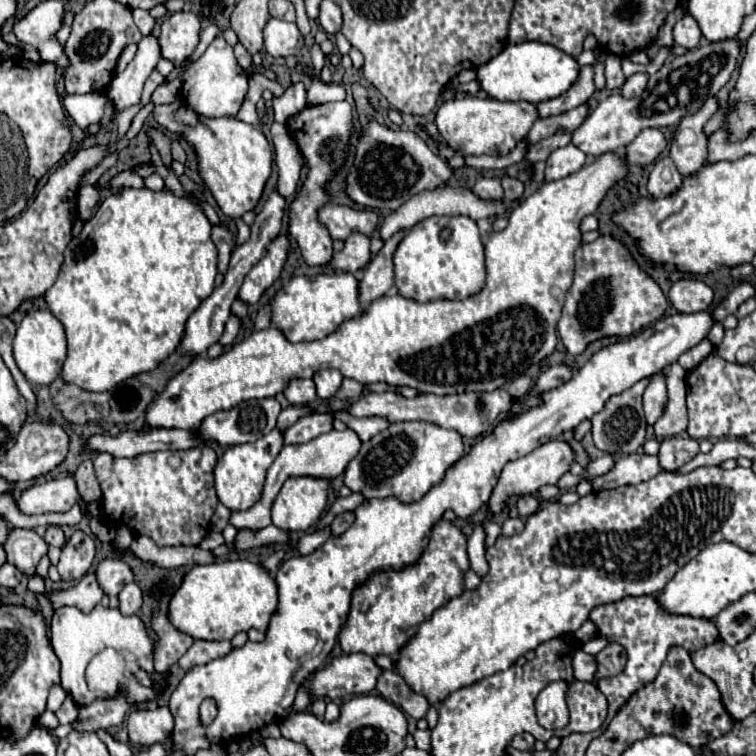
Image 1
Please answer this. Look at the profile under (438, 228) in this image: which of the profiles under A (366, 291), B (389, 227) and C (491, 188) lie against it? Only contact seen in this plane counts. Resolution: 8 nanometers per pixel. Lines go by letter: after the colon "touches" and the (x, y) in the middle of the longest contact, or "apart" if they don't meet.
A: touches (393, 258)
B: touches (443, 215)
C: apart

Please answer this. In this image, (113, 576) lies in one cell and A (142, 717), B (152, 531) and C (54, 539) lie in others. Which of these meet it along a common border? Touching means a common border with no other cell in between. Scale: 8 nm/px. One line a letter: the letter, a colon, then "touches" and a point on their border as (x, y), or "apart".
A: apart
B: apart
C: apart

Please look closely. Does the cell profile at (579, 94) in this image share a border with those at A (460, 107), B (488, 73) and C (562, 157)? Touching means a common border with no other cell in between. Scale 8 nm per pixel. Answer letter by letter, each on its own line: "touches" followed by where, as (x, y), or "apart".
A: touches (536, 111)
B: touches (561, 93)
C: apart

